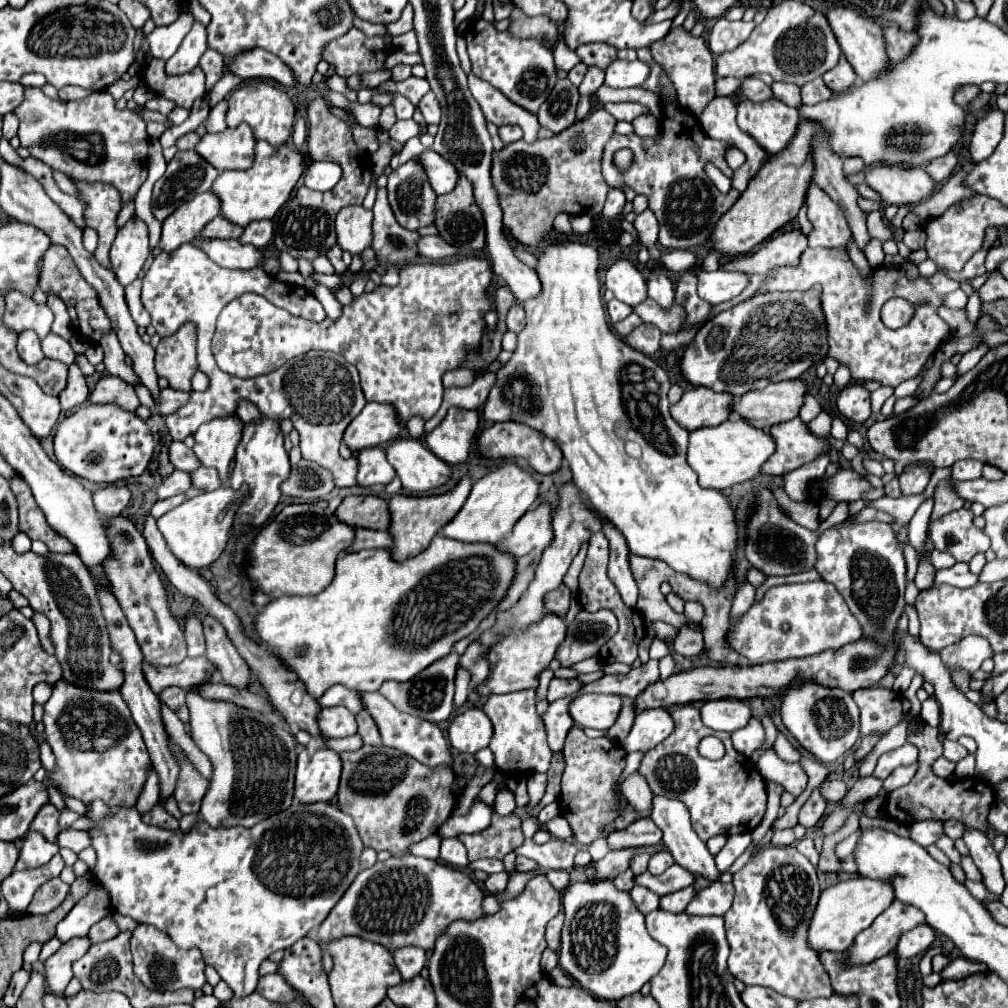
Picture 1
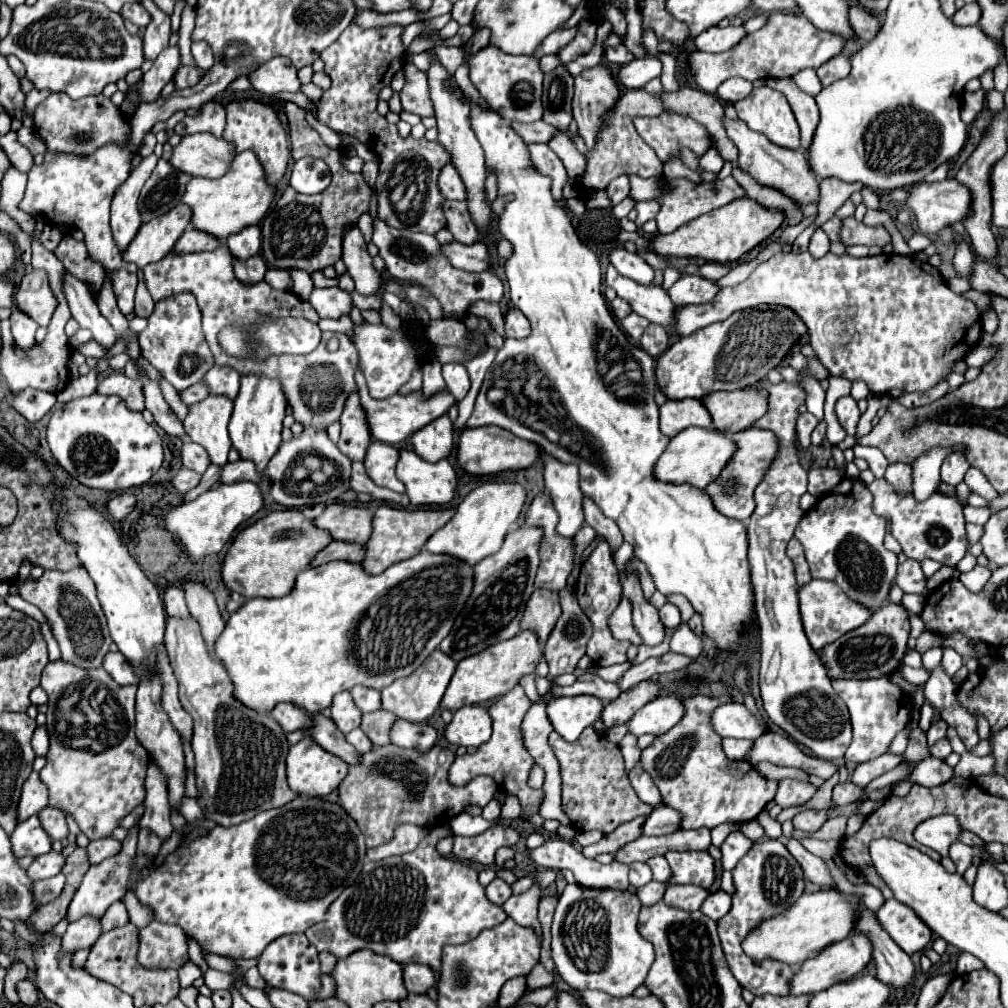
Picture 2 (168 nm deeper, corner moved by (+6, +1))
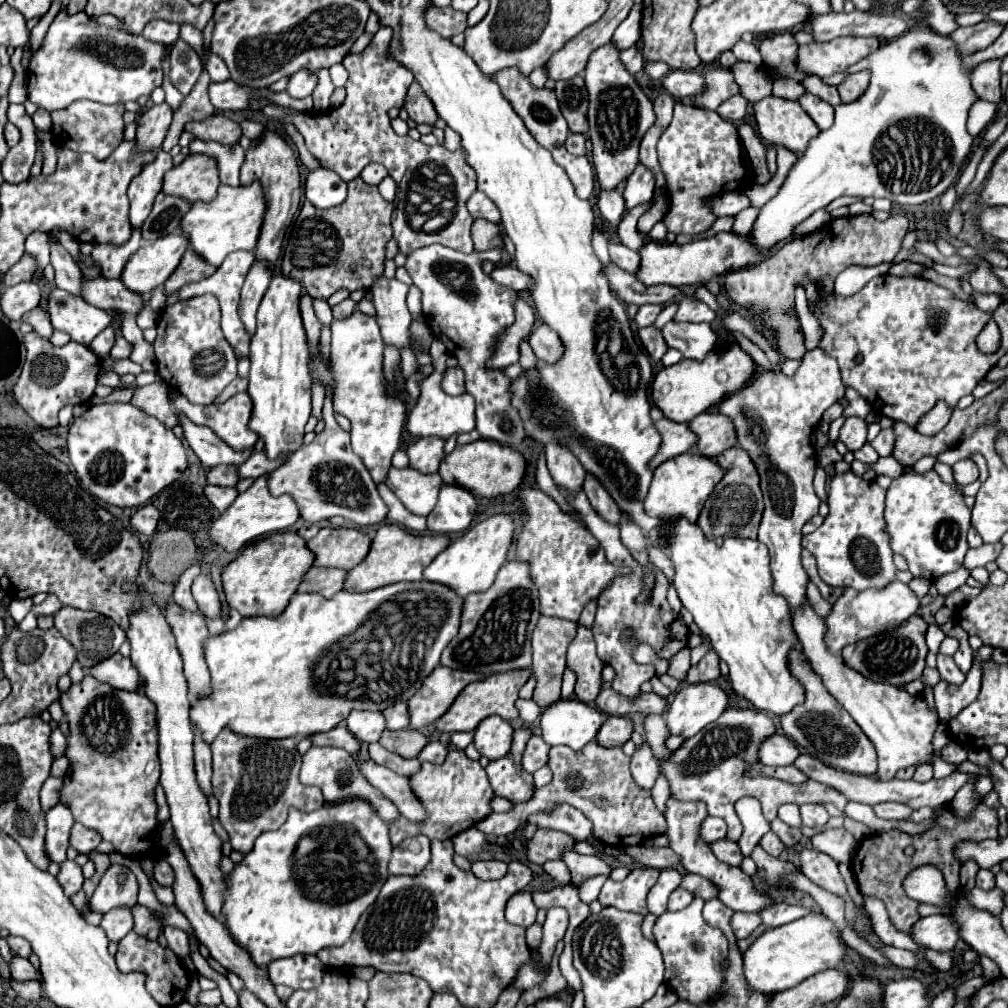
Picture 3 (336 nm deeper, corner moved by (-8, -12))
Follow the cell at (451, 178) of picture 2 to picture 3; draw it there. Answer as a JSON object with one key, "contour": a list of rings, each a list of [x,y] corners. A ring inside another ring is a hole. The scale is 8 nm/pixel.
{"contour":[[[475,192],[471,196],[471,200],[467,202],[467,208],[471,212],[473,218],[483,218],[487,222],[493,222],[493,224],[499,224],[499,210],[495,208],[495,204],[483,194],[483,192]]]}

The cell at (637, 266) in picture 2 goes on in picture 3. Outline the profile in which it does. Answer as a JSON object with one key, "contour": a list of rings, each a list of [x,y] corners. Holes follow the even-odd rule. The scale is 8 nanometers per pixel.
{"contour":[[[609,242],[609,256],[619,268],[623,268],[631,274],[635,274],[635,268],[639,268],[639,254],[619,242]]]}

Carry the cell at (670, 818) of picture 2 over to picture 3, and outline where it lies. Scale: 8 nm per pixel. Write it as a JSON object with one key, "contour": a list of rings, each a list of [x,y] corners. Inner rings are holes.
{"contour":[[[707,816],[707,820],[705,820],[703,826],[701,826],[701,836],[703,836],[707,842],[723,840],[723,838],[727,836],[727,824],[725,824],[725,820]]]}

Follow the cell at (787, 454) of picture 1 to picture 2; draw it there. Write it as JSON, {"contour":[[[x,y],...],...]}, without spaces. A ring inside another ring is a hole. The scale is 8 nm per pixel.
{"contour":[[[749,427],[749,429],[733,435],[733,439],[737,439],[737,445],[739,445],[737,455],[731,459],[729,467],[725,467],[723,475],[719,475],[713,483],[709,483],[709,487],[705,487],[705,493],[711,495],[717,511],[721,511],[727,517],[745,521],[751,517],[751,513],[755,509],[753,491],[763,481],[765,473],[769,471],[773,459],[779,453],[779,441],[773,431],[759,429],[759,427]]]}

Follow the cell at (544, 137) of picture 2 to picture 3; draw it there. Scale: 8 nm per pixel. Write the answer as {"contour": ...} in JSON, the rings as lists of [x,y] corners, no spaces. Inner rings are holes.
{"contour":[[[569,134],[565,146],[567,146],[567,150],[569,150],[571,154],[583,156],[583,154],[585,154],[585,134]]]}

